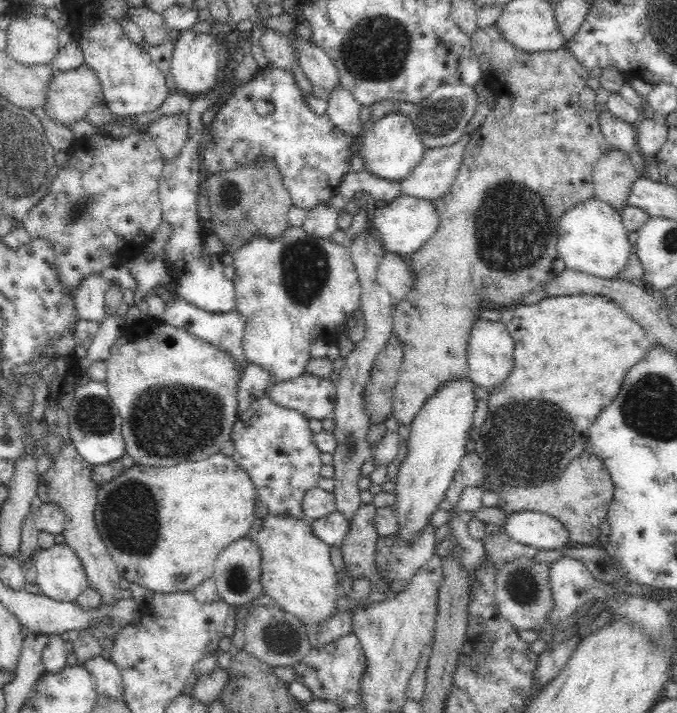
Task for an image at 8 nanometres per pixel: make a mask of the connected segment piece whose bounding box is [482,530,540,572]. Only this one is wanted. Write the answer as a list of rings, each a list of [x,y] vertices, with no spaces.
[[[503,530],[495,535],[486,535],[482,538],[484,543],[484,556],[494,561],[496,572],[506,562],[518,557],[534,557],[540,551],[536,547],[514,542]]]

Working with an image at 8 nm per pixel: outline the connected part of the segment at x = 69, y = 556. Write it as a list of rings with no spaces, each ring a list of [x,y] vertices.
[[[66,543],[41,549],[35,560],[37,570],[35,583],[47,597],[72,602],[88,587],[83,564]]]

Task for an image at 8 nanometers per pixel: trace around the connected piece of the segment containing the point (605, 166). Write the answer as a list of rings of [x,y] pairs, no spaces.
[[[610,149],[592,169],[595,198],[607,202],[618,212],[627,206],[627,196],[633,182],[639,177],[629,154]]]

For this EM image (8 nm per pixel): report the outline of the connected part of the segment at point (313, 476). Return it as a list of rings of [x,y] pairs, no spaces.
[[[266,394],[239,414],[231,437],[235,448],[231,457],[246,471],[268,512],[306,520],[302,502],[310,490],[318,487],[323,466],[322,452],[314,444],[308,419],[298,410],[274,405]]]

